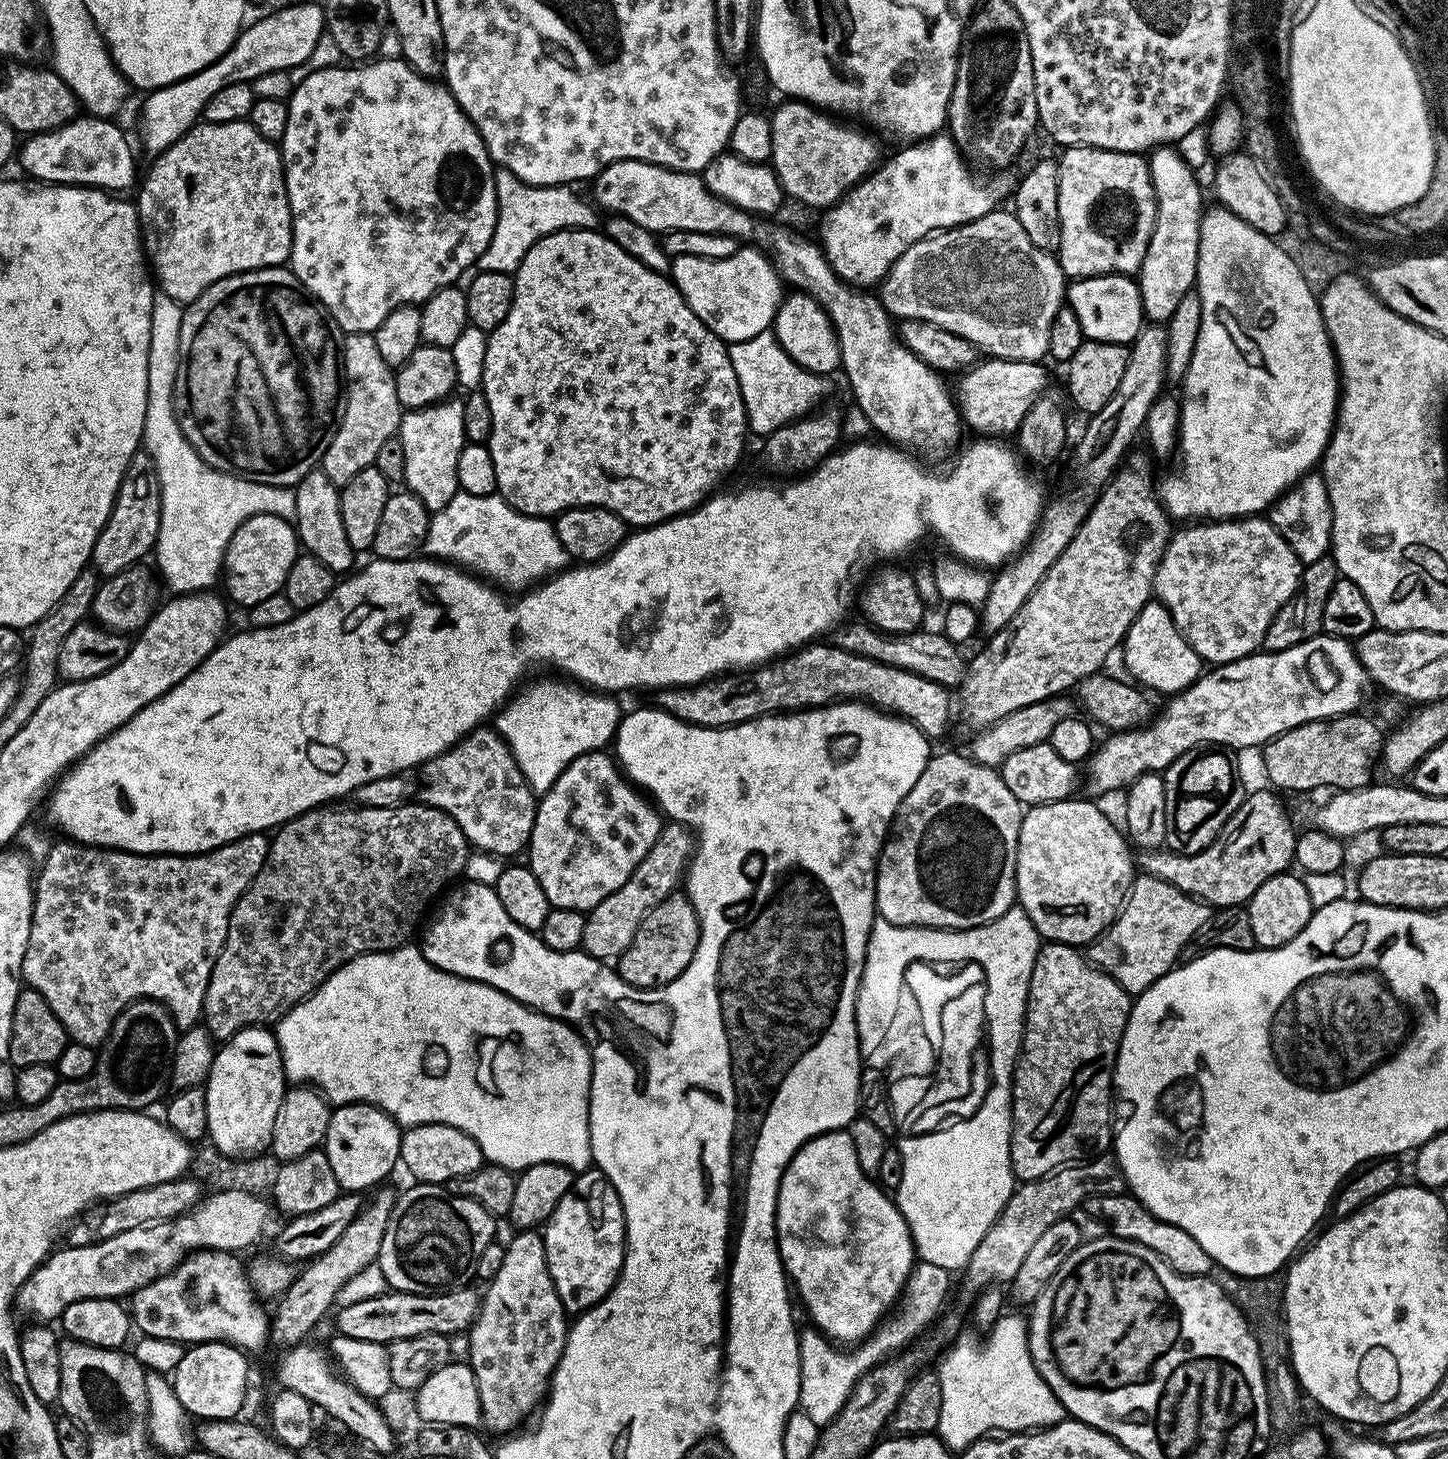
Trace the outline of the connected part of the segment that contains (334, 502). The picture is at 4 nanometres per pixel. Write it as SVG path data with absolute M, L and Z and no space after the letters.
M323 470L306 474L296 485L296 519L294 527L303 551L309 556L318 558L322 566L331 572L348 574L353 571L354 553L350 541L346 539L346 526L342 526L342 510L340 509L340 488L330 478L326 478Z

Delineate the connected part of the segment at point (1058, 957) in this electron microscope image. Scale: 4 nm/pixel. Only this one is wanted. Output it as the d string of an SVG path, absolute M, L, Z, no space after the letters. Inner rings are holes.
M1045 943L1036 956L1036 965L1032 971L1032 981L1028 987L1028 1011L1024 1017L1024 1039L1020 1055L1016 1061L1016 1074L1012 1081L1012 1168L1016 1172L1017 1181L1040 1180L1048 1173L1080 1162L1085 1159L1087 1152L1097 1148L1104 1152L1113 1147L1114 1124L1112 1128L1112 1096L1114 1100L1114 1085L1112 1073L1116 1071L1116 1055L1122 1042L1122 1034L1126 1030L1126 1022L1132 1013L1133 997L1118 983L1113 976L1109 976L1102 968L1097 968L1083 951L1077 950L1070 944Z

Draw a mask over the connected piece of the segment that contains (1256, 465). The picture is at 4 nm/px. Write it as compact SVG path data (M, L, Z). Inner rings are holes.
M1223 206L1209 207L1200 217L1200 241L1198 242L1198 266L1196 267L1195 291L1200 293L1202 302L1202 326L1198 330L1198 342L1190 358L1182 387L1184 400L1179 401L1178 417L1178 456L1180 452L1180 469L1173 476L1159 481L1158 496L1162 508L1173 521L1180 522L1223 522L1241 518L1256 518L1267 513L1272 503L1303 476L1308 475L1321 463L1328 439L1336 423L1338 407L1338 369L1336 354L1320 313L1318 296L1310 292L1310 287L1302 278L1301 271L1275 244L1273 237L1254 230L1242 218L1238 218L1230 209Z

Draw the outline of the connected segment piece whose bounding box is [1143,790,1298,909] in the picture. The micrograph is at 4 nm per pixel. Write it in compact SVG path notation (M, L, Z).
M1249 791L1239 810L1225 824L1224 831L1201 852L1182 856L1171 850L1145 851L1143 871L1217 909L1234 908L1251 900L1262 882L1287 873L1296 858L1297 829L1292 829L1276 797L1279 795L1275 791L1267 791Z

